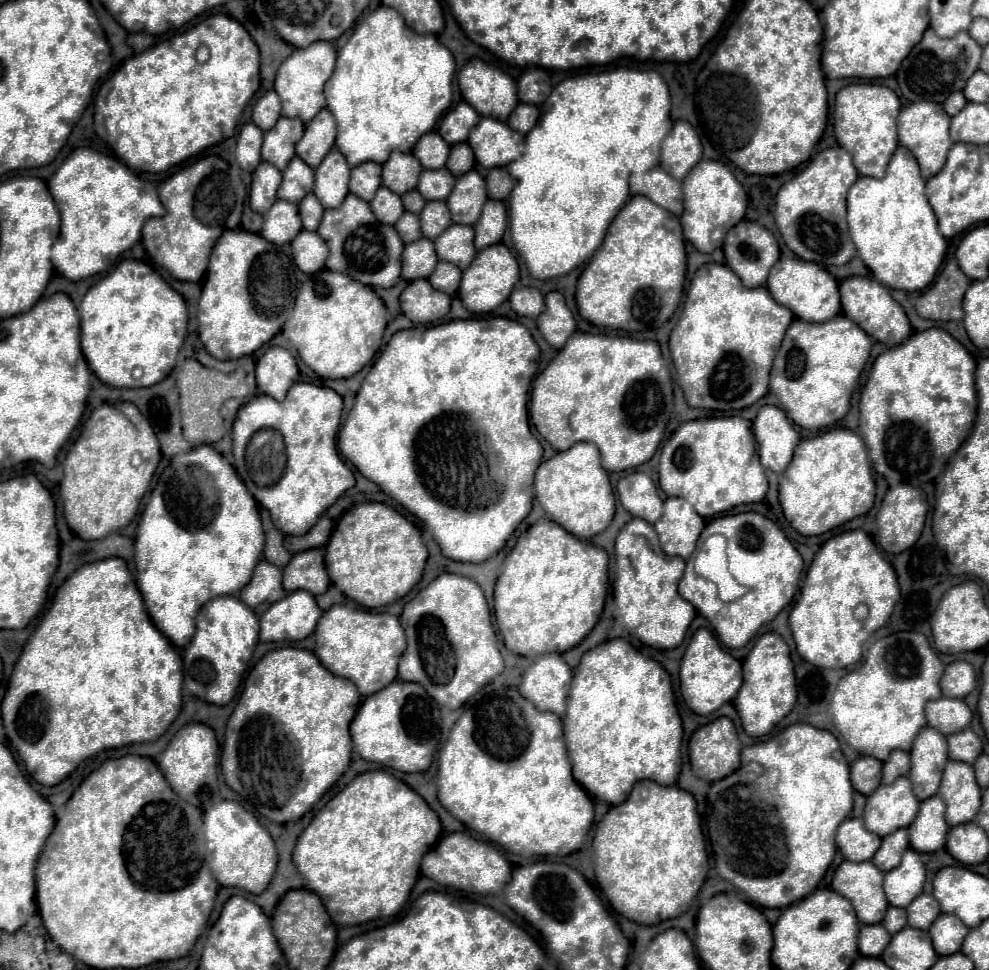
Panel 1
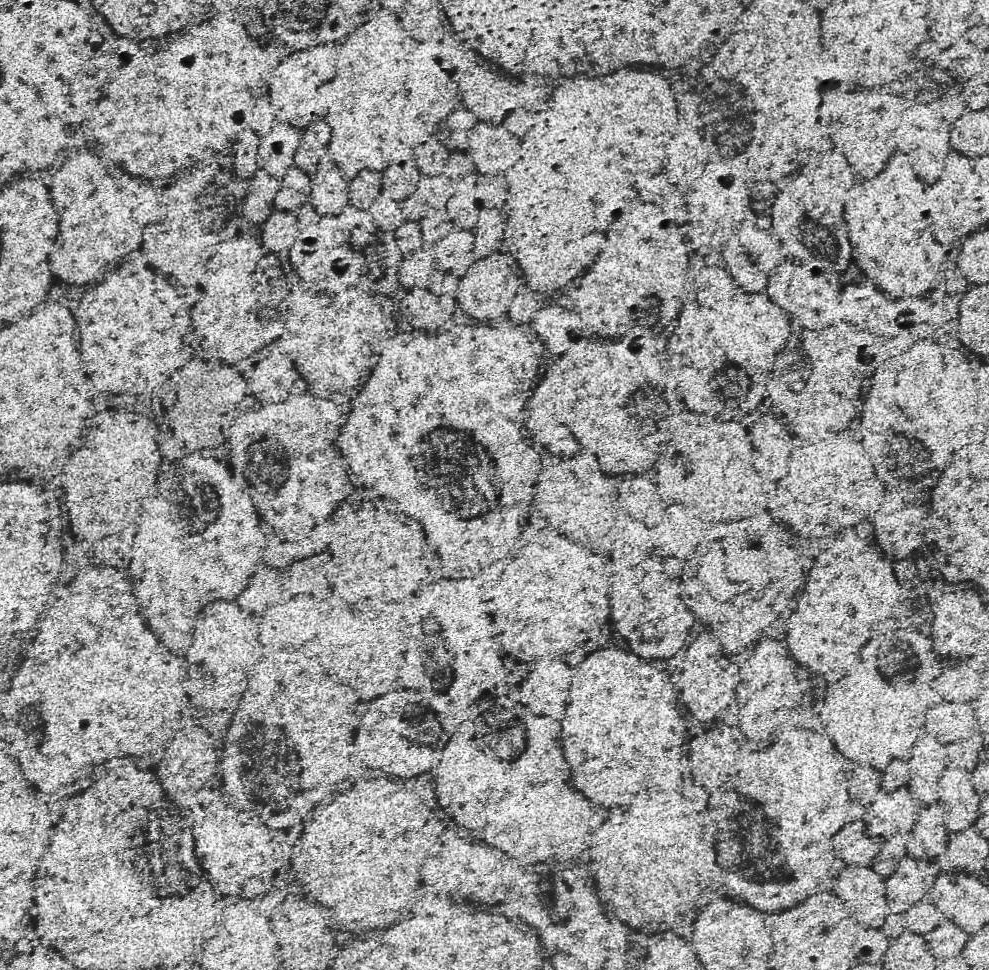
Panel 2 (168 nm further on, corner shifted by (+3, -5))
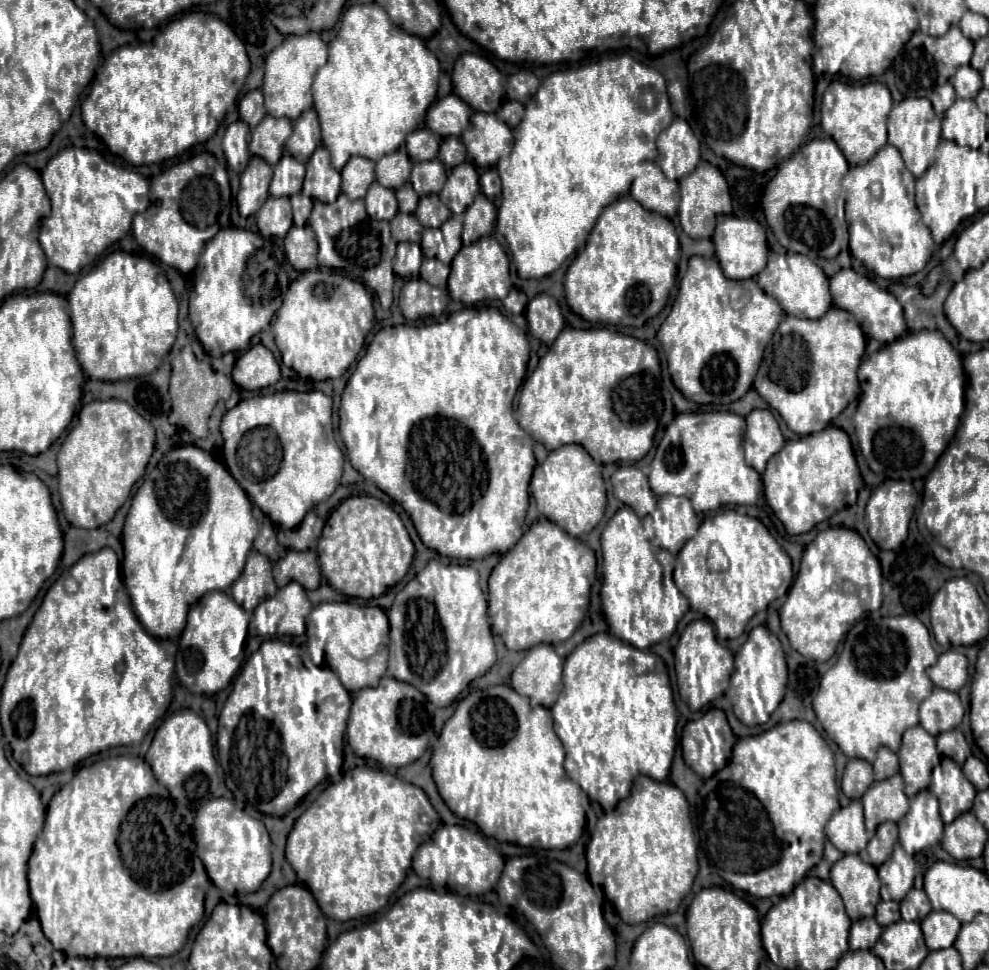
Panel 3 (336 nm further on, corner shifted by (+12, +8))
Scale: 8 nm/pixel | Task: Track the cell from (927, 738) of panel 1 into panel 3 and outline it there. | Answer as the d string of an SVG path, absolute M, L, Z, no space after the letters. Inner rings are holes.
M920 725L910 727L904 733L900 757L900 775L904 777L906 795L914 797L918 791L930 785L932 757L936 755L936 737L928 735Z

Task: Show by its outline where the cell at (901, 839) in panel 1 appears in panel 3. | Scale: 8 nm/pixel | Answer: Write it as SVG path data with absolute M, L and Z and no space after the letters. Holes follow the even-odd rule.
M888 821L888 823L882 823L878 829L876 829L876 835L868 841L868 855L870 855L870 863L872 865L880 865L884 863L890 853L892 853L892 847L894 843L898 841L898 827L894 821Z

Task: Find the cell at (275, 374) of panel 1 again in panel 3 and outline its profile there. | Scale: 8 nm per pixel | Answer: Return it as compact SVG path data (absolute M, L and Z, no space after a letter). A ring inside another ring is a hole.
M262 343L250 347L242 359L238 357L232 377L236 385L254 391L268 385L274 385L280 379L280 365L274 359L272 351L266 349Z

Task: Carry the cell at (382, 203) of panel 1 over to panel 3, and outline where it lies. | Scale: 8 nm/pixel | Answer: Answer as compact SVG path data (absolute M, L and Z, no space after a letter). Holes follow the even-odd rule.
M376 181L368 189L364 203L366 203L366 211L368 211L370 219L390 221L398 213L398 203L396 203L394 191L388 187L380 187L380 183L376 183Z

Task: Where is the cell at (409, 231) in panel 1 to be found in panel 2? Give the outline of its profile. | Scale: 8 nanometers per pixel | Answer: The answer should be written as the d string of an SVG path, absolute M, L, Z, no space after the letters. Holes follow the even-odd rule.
M405 222L405 224L395 232L395 238L397 238L397 242L399 242L401 254L419 250L419 248L425 246L421 228L419 228L419 224L413 224L413 222Z

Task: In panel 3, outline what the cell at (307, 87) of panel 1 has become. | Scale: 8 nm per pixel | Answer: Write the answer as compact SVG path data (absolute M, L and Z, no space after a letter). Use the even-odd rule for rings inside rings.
M306 33L306 35L290 35L282 45L278 45L268 57L266 57L266 71L264 71L264 105L270 115L276 117L288 117L290 121L300 117L302 111L314 109L314 93L312 93L312 83L314 83L314 73L326 63L328 57L328 47L320 39L318 33Z

